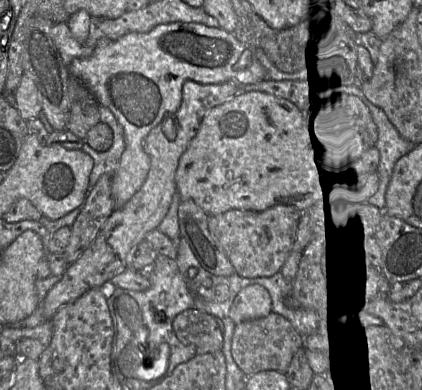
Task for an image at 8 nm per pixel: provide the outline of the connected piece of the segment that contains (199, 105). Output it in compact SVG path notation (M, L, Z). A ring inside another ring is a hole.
M186 81L182 87L182 101L178 111L165 116L144 140L144 149L150 159L148 175L141 188L122 207L115 209L99 231L95 240L81 256L61 275L44 300L44 318L50 321L60 307L71 303L93 288L111 288L111 279L126 267L129 251L165 217L176 194L175 174L181 155L196 135L204 116L214 107L232 99L241 90L233 82L200 84Z

